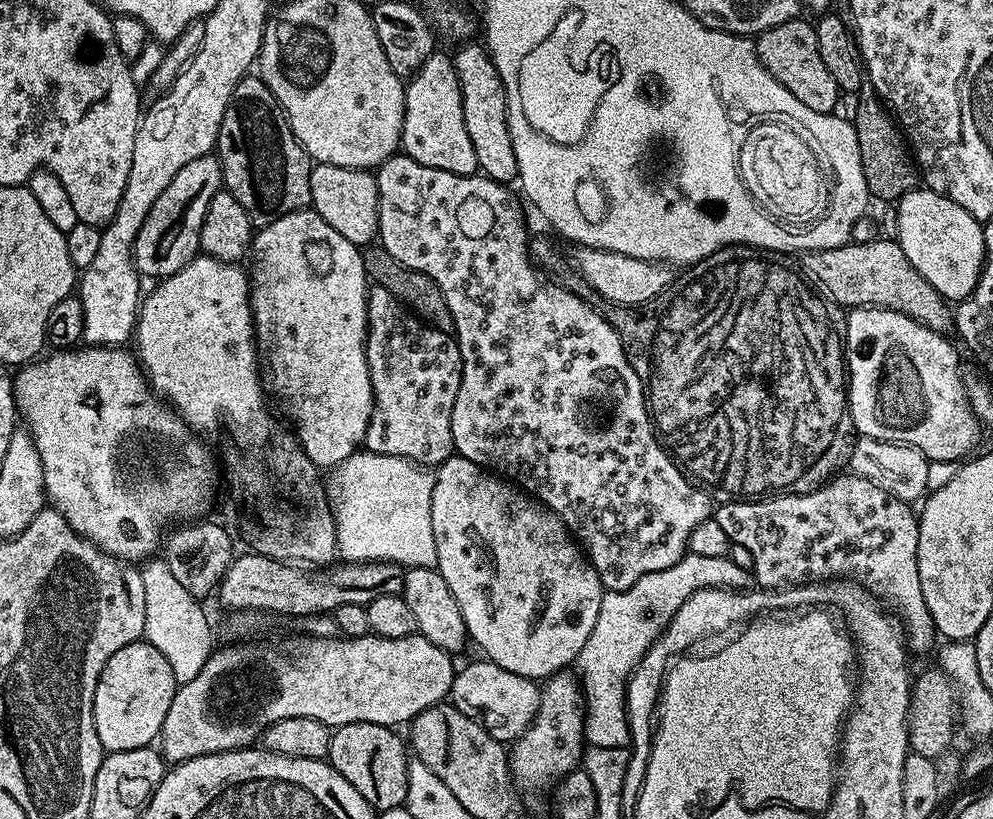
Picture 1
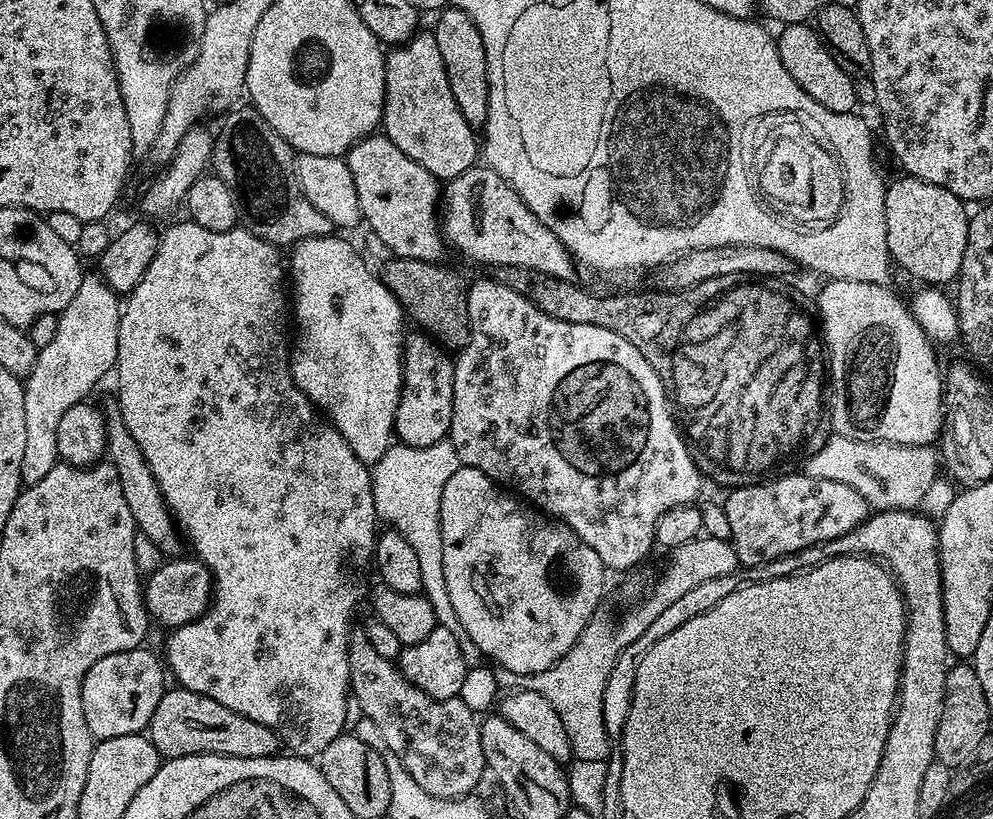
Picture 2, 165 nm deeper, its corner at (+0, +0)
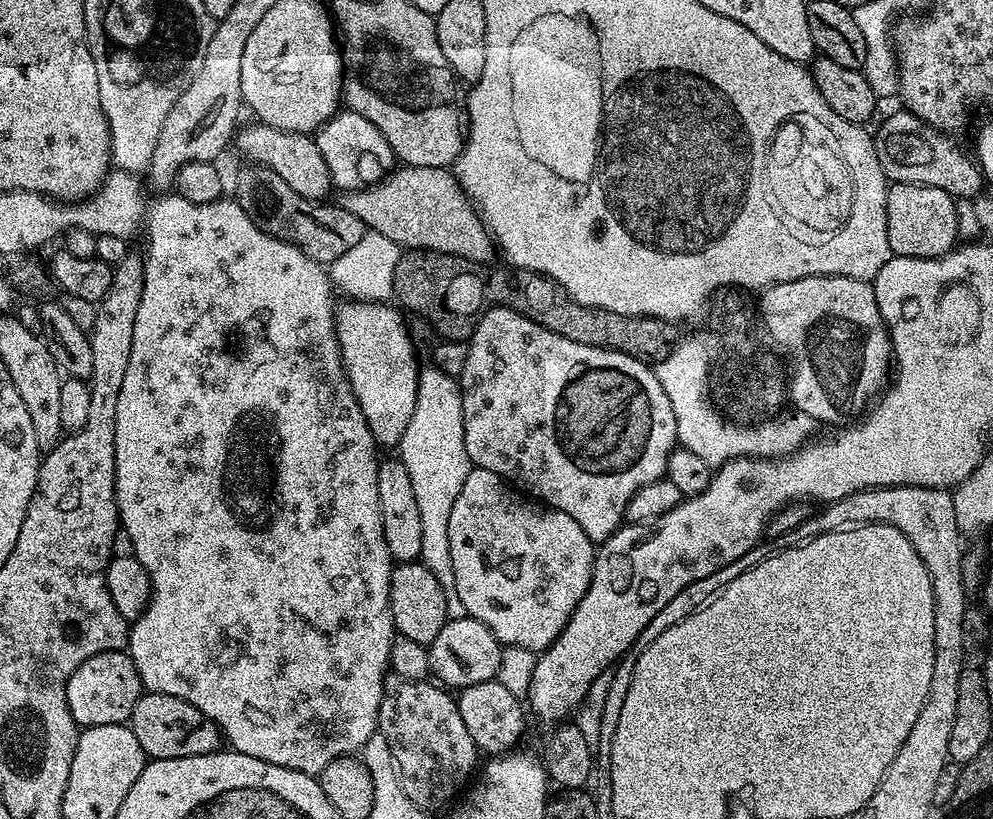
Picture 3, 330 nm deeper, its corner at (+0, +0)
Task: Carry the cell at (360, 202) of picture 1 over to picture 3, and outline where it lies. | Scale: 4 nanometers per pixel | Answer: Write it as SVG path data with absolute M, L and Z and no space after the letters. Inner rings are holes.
M252 122L249 128L241 127L237 131L234 137L234 148L237 148L248 159L245 161L251 162L256 166L269 168L274 174L278 174L278 178L282 178L282 182L286 182L286 186L290 186L290 190L294 190L302 198L320 202L320 199L328 191L333 191L334 185L330 178L330 170L326 170L326 162L323 160L322 154L319 153L316 141L311 135L303 132L283 132L277 128L271 128L269 124Z

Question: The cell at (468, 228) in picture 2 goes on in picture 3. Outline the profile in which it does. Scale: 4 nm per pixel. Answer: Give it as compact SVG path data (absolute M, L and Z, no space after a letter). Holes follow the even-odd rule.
M400 166L392 171L368 188L343 193L343 211L362 221L365 229L386 234L386 238L400 245L401 249L425 248L442 254L454 254L482 265L491 261L488 259L492 252L494 256L492 235L448 168Z

